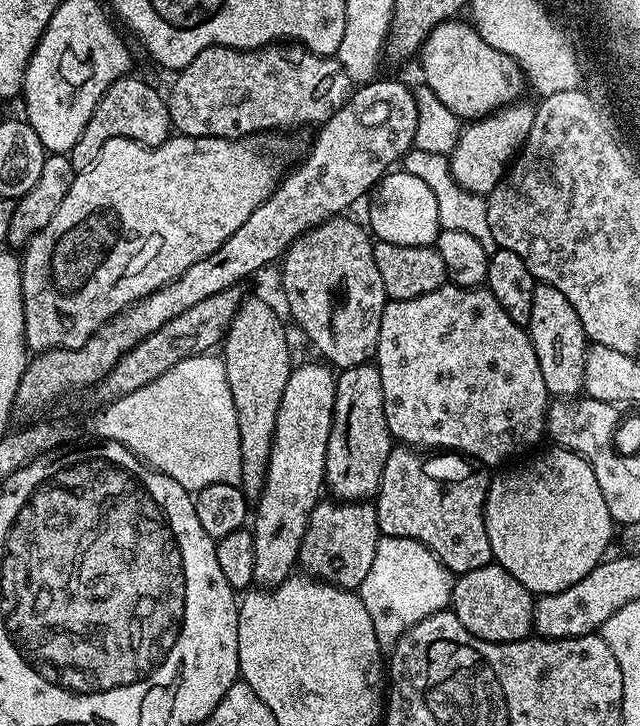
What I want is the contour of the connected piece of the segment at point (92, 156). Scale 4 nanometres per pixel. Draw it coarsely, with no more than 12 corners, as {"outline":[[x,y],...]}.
{"outline":[[135,74],[102,94],[70,153],[85,172],[110,138],[157,148],[168,101]]}

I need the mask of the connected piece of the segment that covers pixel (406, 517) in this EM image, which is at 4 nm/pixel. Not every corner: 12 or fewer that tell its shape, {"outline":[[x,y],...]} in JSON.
{"outline":[[393,446],[380,535],[453,574],[493,563],[490,472],[459,452]]}

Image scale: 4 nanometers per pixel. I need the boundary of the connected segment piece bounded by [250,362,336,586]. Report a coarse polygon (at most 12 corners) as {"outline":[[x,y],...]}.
{"outline":[[327,363],[293,367],[254,504],[254,581],[293,575],[326,488]]}

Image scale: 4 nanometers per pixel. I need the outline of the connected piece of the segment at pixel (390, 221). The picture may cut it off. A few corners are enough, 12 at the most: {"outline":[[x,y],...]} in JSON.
{"outline":[[385,172],[367,204],[376,240],[435,245],[438,202],[422,178]]}

